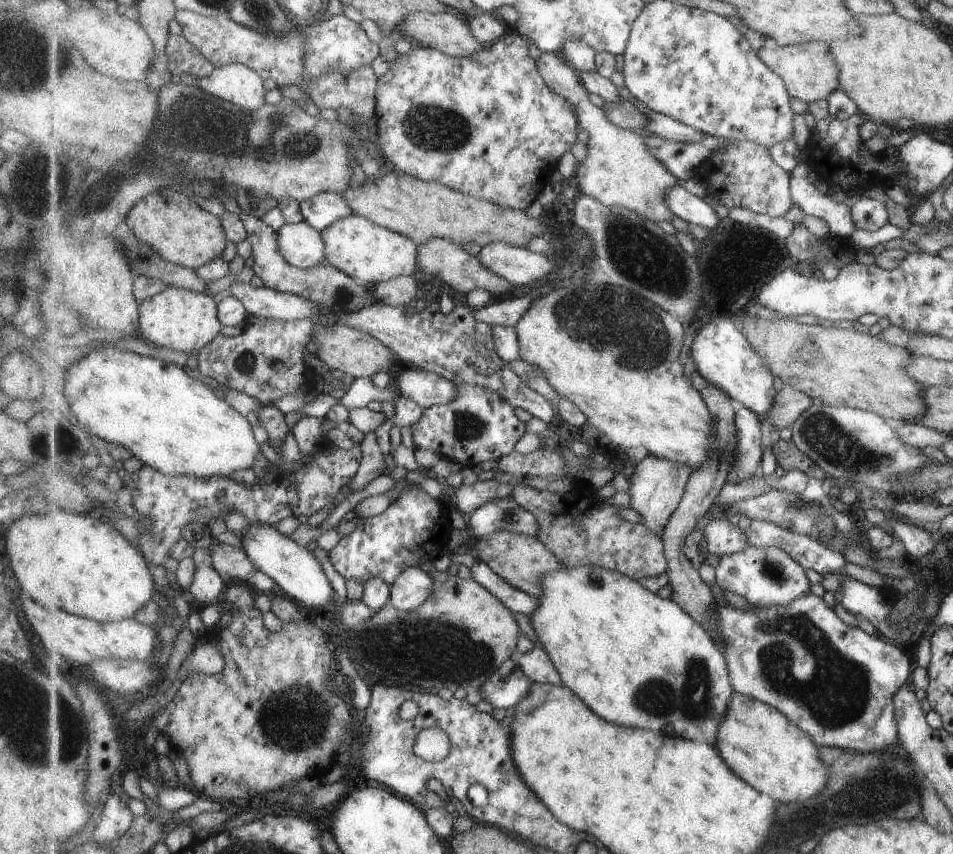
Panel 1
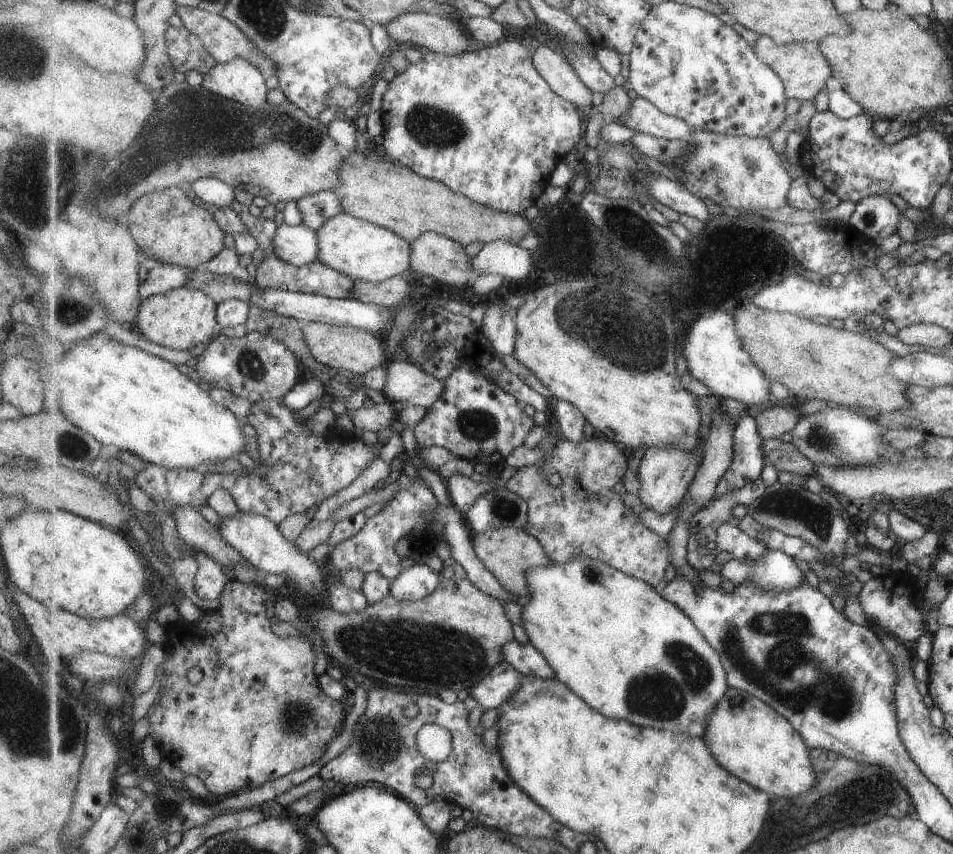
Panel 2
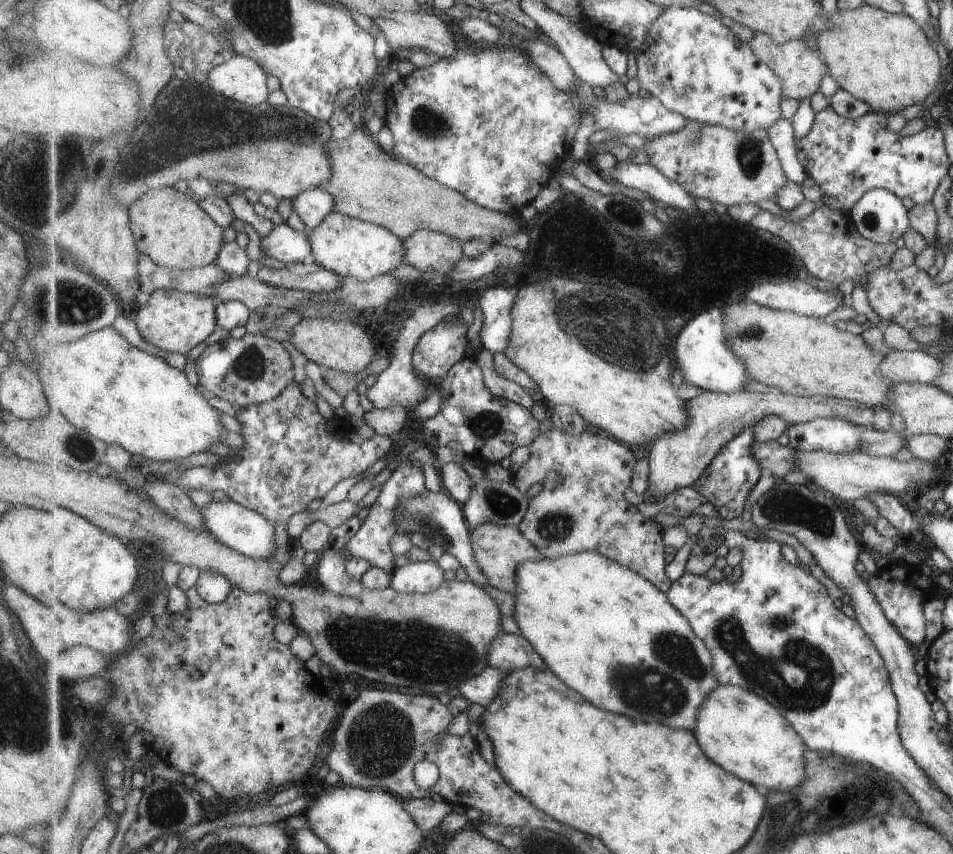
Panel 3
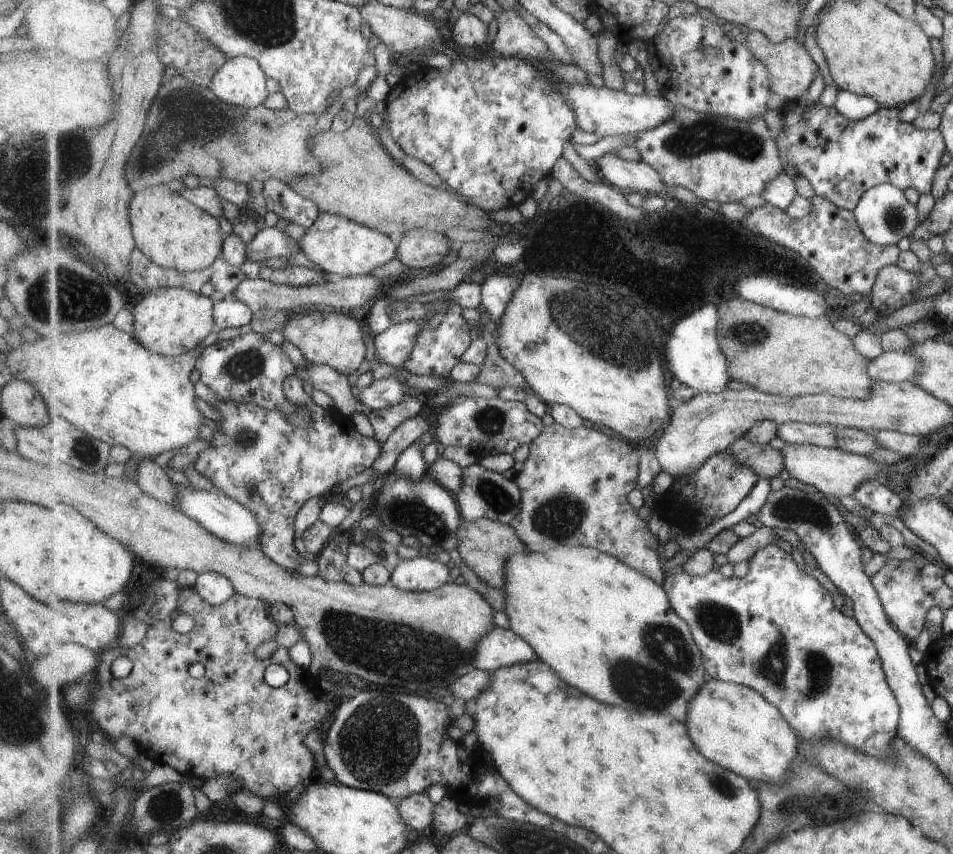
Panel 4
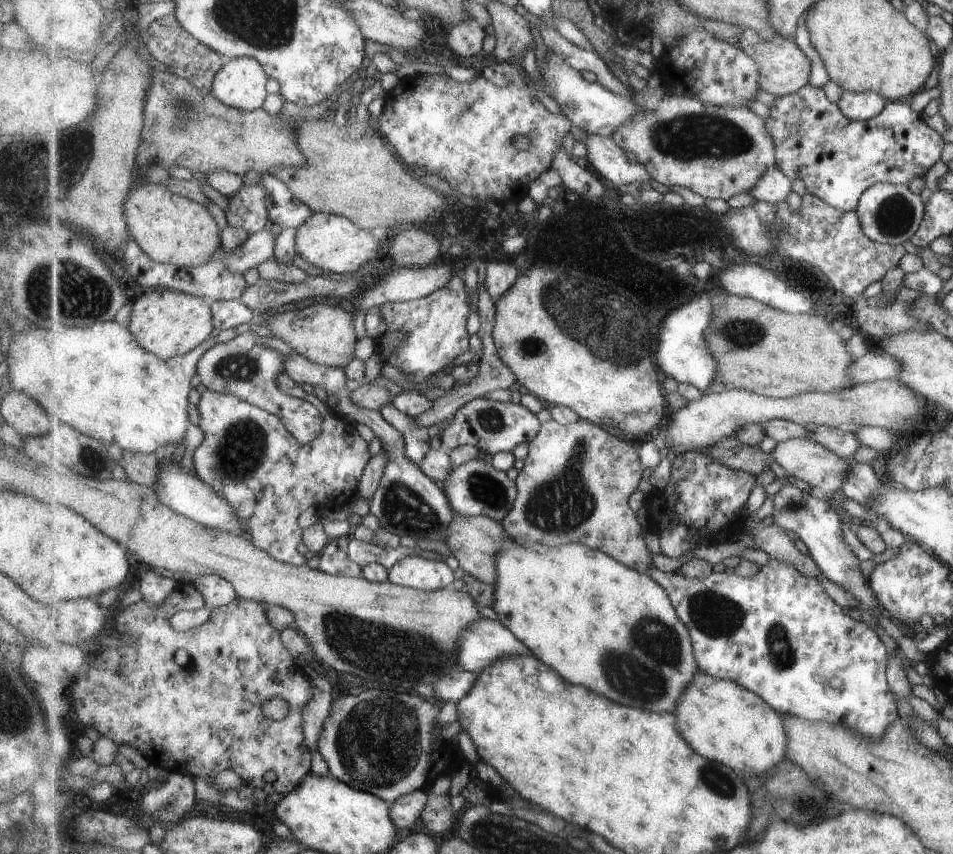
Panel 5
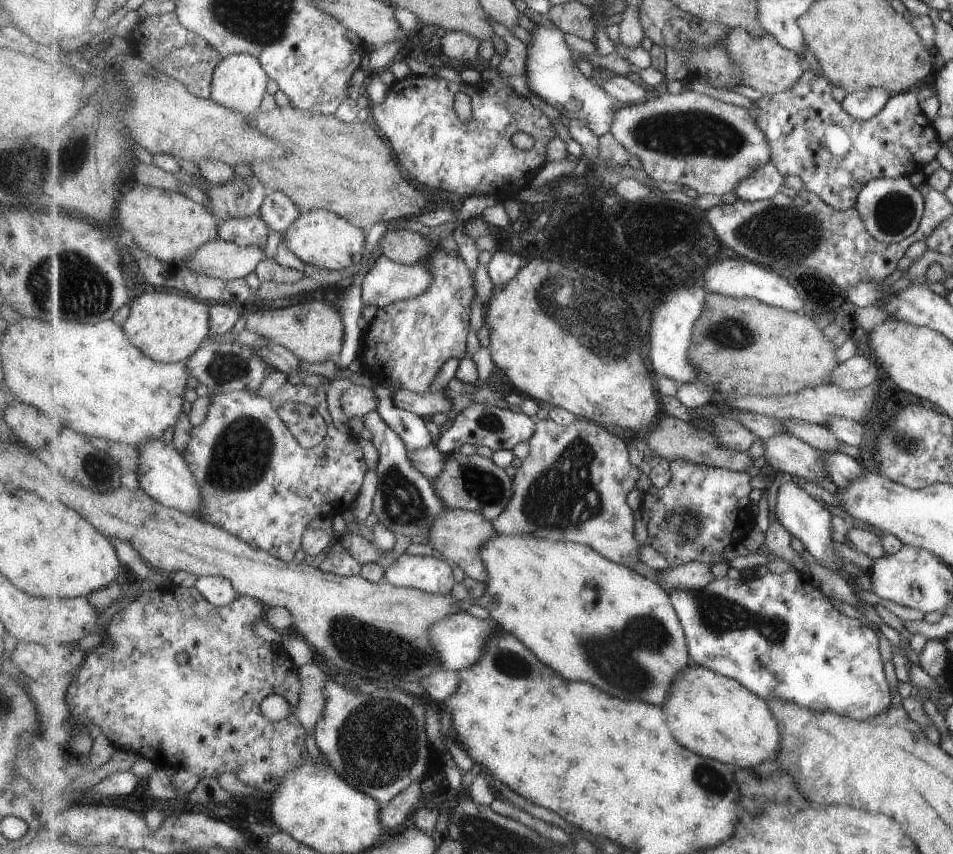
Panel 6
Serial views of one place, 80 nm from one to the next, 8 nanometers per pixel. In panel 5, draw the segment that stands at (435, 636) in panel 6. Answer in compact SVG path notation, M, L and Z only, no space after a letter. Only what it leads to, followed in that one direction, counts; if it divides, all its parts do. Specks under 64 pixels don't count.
M487 618L476 620L463 629L456 644L459 668L474 673L481 672L498 658L533 653L501 620Z

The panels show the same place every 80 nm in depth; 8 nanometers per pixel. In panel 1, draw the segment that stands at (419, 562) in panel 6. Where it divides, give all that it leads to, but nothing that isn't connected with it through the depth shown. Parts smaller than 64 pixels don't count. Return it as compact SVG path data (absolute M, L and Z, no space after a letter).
M411 567L391 586L390 605L399 612L411 612L418 610L419 606L423 606L429 600L437 584L433 583L433 578L425 570Z

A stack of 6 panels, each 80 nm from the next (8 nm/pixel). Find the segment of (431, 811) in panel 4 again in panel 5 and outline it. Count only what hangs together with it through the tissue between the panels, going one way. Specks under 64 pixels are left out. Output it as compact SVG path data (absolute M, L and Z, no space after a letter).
M419 789L400 796L390 806L390 817L397 828L410 828L417 820L421 820L421 813L430 799L428 789Z

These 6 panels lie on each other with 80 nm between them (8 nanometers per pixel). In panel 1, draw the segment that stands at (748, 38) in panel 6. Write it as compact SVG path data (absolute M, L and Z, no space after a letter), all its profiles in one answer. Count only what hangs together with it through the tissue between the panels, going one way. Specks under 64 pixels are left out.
M769 37L757 52L760 58L785 80L791 98L813 104L817 100L828 100L833 92L841 88L841 66L833 56L831 43L815 41L781 46L777 40Z

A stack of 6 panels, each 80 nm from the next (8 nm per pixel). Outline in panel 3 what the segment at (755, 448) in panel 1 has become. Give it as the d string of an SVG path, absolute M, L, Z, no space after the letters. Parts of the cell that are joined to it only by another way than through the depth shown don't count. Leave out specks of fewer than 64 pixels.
M745 428L737 438L733 438L722 452L712 461L712 465L705 470L705 473L698 482L695 482L694 489L697 493L708 499L714 505L721 517L725 519L737 518L743 511L747 510L747 498L753 490L755 484L759 482L761 475L765 473L757 460L753 456L751 446L755 442L755 428Z

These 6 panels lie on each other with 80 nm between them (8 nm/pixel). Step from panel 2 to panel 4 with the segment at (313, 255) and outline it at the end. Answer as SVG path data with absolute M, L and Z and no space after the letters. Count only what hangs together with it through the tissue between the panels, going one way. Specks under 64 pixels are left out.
M275 227L260 230L247 245L248 260L262 263L272 258L291 258L302 252L300 240L293 240L284 230Z

